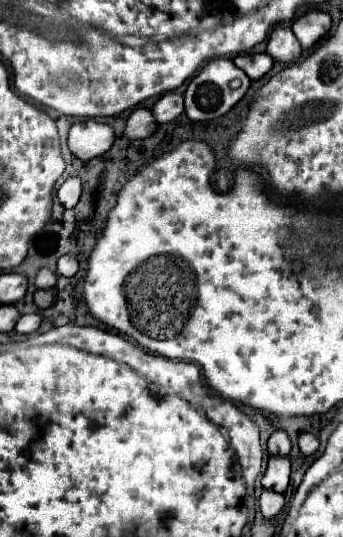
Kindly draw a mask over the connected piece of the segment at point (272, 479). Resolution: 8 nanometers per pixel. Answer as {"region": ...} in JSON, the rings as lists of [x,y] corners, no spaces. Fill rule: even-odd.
{"region":[[[270,456],[268,468],[262,476],[262,486],[266,490],[284,492],[288,488],[288,480],[290,480],[290,460],[282,456]]]}

